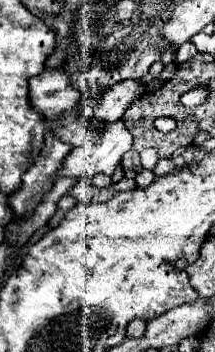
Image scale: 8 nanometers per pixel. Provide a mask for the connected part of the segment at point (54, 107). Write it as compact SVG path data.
M47 67L39 75L31 77L29 89L31 105L45 117L47 125L51 125L51 121L61 113L73 109L81 97L65 71L47 71Z

